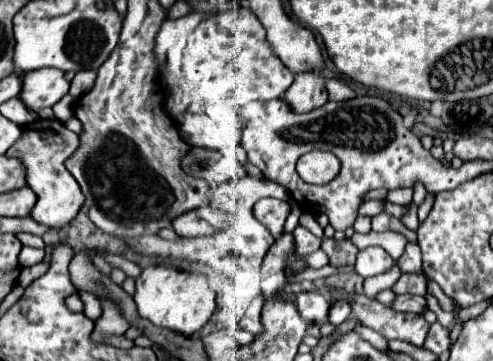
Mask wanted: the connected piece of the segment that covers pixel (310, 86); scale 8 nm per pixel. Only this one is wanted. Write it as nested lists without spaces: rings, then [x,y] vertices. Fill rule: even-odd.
[[[321,71],[311,73],[297,73],[293,85],[283,95],[285,101],[293,107],[297,113],[307,113],[311,109],[317,109],[325,105],[327,93],[325,93],[325,77]]]

